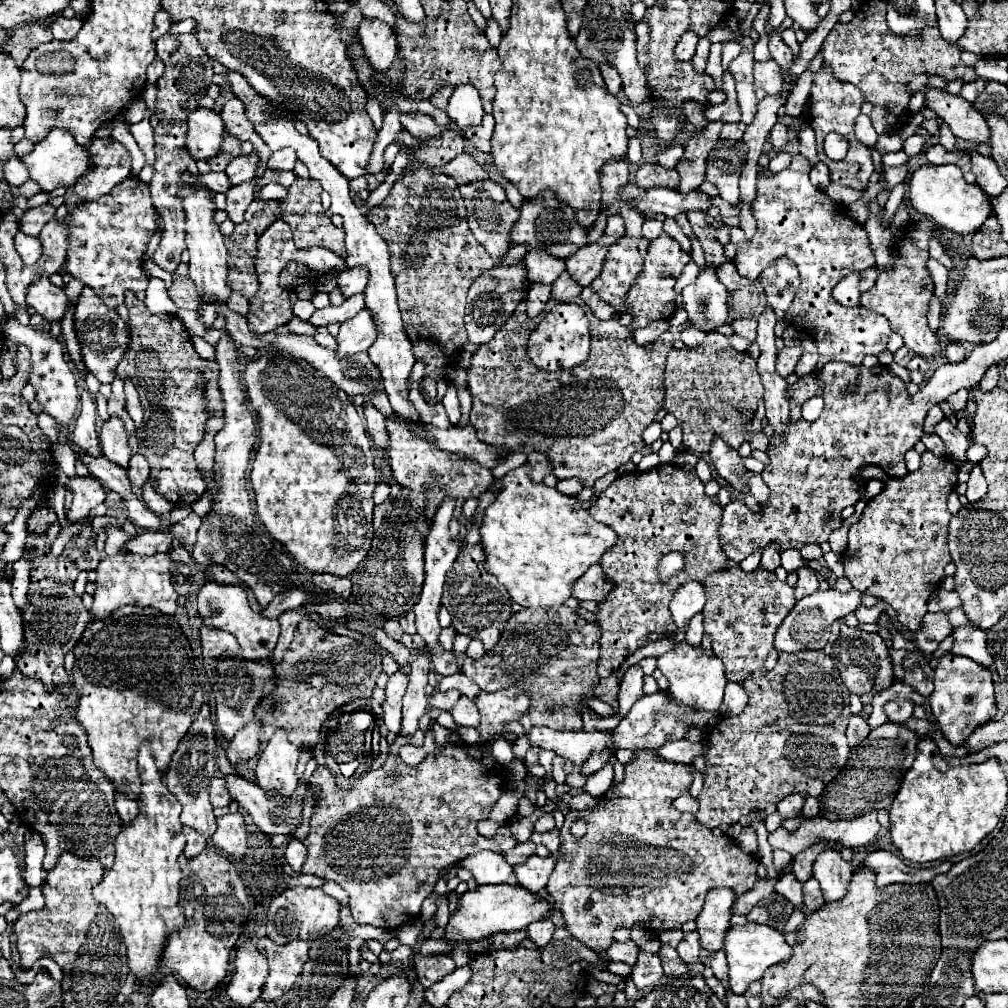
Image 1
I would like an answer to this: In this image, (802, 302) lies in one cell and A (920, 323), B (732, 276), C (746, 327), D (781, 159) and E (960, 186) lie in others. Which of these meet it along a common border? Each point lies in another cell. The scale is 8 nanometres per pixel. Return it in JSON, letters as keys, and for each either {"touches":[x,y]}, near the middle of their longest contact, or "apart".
{"A":{"touches":[878,314]},"B":{"touches":[741,274]},"C":"apart","D":{"touches":[774,171]},"E":"apart"}

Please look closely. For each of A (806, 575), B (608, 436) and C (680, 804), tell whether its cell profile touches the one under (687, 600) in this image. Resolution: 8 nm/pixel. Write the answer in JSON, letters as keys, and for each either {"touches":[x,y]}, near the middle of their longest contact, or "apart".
{"A":"apart","B":"apart","C":"apart"}

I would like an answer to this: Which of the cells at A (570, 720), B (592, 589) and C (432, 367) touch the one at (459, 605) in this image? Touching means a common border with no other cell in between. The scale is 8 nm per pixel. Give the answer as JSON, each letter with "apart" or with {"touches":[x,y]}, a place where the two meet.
{"A":{"touches":[499,634]},"B":"apart","C":"apart"}

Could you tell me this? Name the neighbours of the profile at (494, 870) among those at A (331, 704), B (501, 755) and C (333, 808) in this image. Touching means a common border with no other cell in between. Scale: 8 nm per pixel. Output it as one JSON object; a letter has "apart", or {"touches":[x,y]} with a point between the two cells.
{"A":"apart","B":"apart","C":{"touches":[478,851]}}

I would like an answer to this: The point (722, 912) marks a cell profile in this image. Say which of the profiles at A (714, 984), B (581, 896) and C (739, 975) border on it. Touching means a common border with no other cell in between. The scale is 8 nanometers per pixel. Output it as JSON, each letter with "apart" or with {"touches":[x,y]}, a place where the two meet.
{"A":"apart","B":{"touches":[708,891]},"C":{"touches":[724,937]}}

